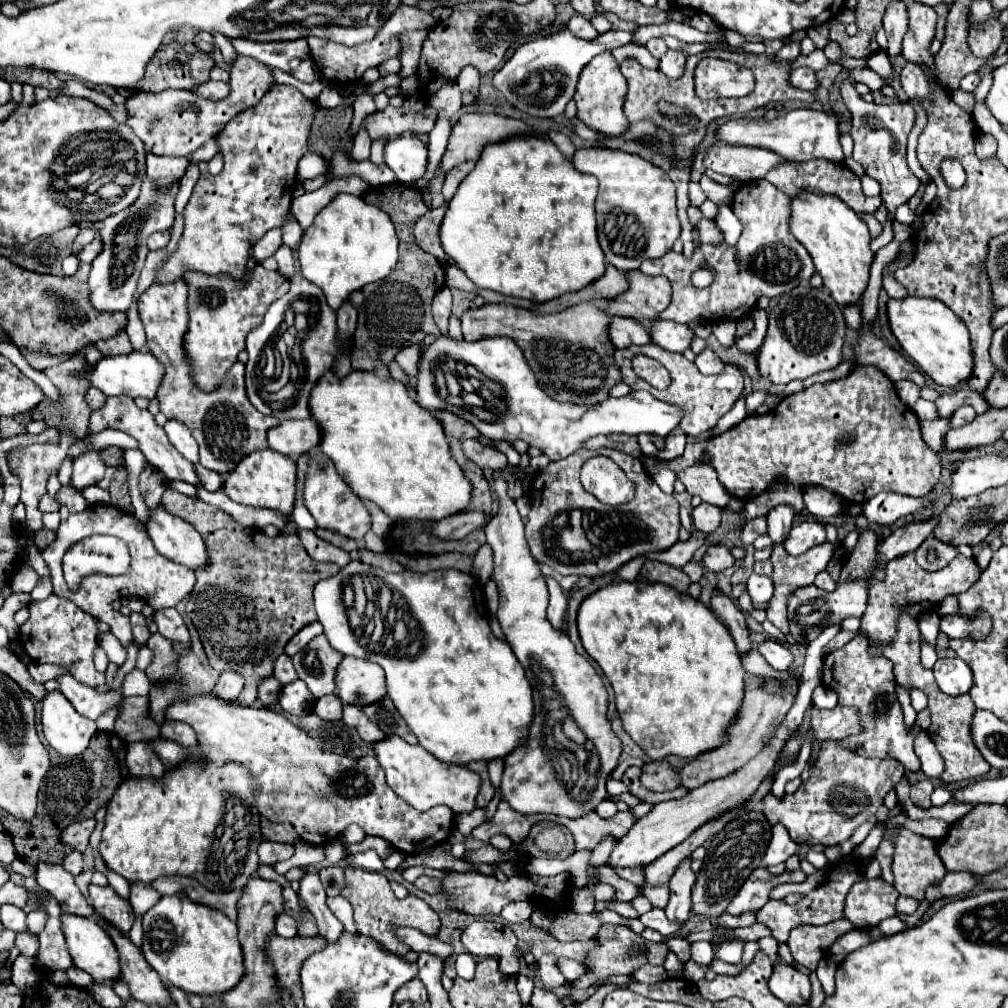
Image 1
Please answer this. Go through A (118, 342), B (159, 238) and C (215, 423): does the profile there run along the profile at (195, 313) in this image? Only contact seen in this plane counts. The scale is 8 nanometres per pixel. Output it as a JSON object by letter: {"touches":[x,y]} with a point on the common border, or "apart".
{"A":"apart","B":"apart","C":{"touches":[184,353]}}

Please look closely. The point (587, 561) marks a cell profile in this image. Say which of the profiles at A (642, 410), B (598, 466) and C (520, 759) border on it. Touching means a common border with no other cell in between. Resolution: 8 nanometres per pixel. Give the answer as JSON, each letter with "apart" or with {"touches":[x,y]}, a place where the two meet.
{"A":{"touches":[567,456]},"B":{"touches":[595,495]},"C":{"touches":[528,545]}}

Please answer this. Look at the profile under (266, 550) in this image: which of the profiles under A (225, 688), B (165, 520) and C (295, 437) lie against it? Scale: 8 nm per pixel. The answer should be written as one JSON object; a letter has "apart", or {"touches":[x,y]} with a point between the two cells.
{"A":{"touches":[241,675]},"B":{"touches":[193,527]},"C":"apart"}

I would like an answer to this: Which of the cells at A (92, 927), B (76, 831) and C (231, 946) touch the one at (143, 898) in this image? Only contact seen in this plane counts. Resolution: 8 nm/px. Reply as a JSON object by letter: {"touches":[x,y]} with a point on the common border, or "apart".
{"A":"apart","B":"apart","C":{"touches":[151,906]}}

